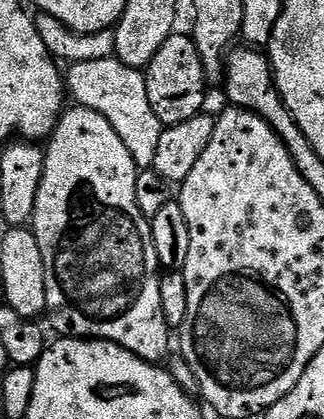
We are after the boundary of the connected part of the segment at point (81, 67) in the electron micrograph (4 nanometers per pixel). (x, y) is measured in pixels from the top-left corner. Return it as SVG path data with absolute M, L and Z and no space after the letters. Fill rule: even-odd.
M115 56L99 61L78 62L67 68L65 86L69 96L73 96L79 106L98 112L114 126L114 131L129 150L139 170L152 167L164 126L150 106L145 77L140 69L122 64Z

